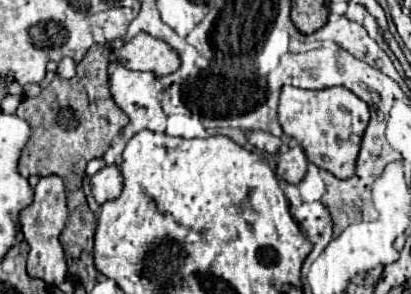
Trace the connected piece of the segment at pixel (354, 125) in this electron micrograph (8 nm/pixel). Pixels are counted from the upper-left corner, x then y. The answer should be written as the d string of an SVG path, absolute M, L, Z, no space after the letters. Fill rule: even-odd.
M283 86L277 112L283 132L301 144L311 164L331 172L337 178L353 176L359 144L369 122L369 108L361 98L341 86L327 90L301 90Z

